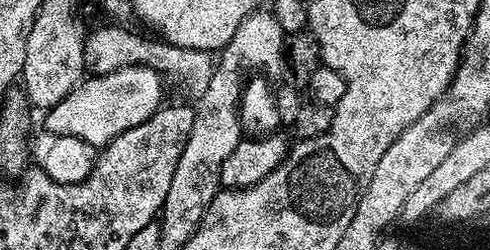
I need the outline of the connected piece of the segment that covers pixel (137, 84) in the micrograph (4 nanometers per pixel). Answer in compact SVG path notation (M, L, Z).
M126 66L101 76L89 75L80 81L62 102L43 113L43 131L70 138L82 138L82 142L103 146L110 143L118 134L134 126L142 126L162 106L164 84L161 73L153 68Z

